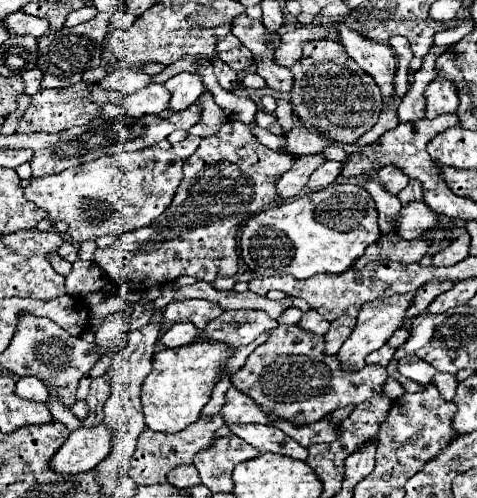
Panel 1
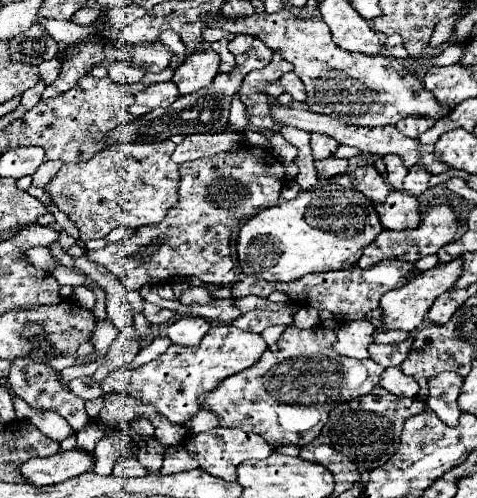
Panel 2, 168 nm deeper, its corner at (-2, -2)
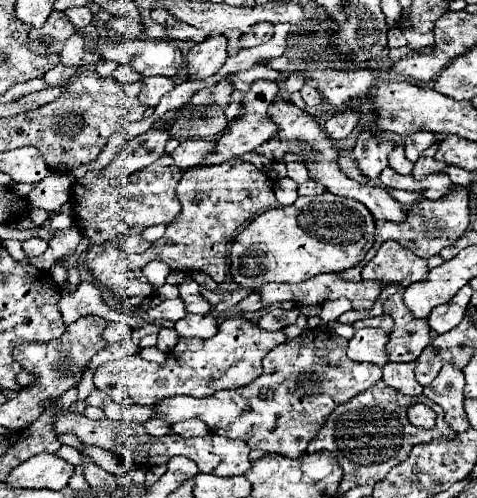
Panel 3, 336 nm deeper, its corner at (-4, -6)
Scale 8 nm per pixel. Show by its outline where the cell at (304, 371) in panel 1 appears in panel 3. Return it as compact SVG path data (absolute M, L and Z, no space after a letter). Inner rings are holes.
M306 329L302 331L300 337L286 341L278 347L274 347L266 357L264 357L264 373L248 383L246 387L236 387L236 389L222 389L206 399L196 399L196 397L170 397L158 403L158 415L170 419L172 423L198 417L202 419L212 433L230 437L230 439L242 439L246 441L252 449L260 449L266 453L278 453L290 459L298 459L304 455L308 443L318 435L322 429L322 423L328 419L328 415L354 395L366 391L374 383L382 379L382 369L374 367L374 363L356 363L346 357L346 347L348 341L344 337L338 337L336 333L328 329Z

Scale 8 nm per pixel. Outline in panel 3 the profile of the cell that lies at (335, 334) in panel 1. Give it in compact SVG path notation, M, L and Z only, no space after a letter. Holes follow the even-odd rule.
M372 327L358 329L350 339L348 357L354 361L368 361L378 367L384 367L388 363L386 343L388 335L382 329L372 329Z

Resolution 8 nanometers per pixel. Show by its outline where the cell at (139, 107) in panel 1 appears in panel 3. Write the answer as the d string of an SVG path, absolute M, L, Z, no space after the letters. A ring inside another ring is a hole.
M144 77L142 83L144 85L142 85L142 91L140 91L138 99L144 105L150 105L150 107L156 107L160 103L160 99L176 87L172 77Z

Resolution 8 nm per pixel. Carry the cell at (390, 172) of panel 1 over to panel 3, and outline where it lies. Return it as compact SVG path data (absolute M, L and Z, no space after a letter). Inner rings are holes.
M396 145L396 149L388 155L388 163L390 163L390 167L392 167L396 173L400 173L400 175L410 175L410 173L412 173L412 167L414 167L414 163L410 163L410 161L406 159L402 145Z

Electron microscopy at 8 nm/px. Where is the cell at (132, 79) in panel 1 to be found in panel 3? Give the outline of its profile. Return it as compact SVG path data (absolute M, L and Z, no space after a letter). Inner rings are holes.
M118 65L118 69L114 71L114 77L116 77L116 79L122 83L122 85L142 81L142 75L140 75L138 71L134 71L132 67L126 67L126 65Z

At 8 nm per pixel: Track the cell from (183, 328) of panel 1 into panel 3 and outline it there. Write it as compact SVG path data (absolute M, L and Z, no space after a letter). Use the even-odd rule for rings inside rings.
M188 313L184 319L180 319L174 329L178 331L180 337L186 337L186 339L206 339L206 337L212 337L218 329L218 321L216 317L212 315L192 315Z

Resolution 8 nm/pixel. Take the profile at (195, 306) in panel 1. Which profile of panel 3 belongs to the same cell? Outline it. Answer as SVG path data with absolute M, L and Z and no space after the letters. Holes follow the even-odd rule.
M256 293L248 295L246 299L242 299L238 303L238 311L242 311L242 313L256 313L260 309L262 309L262 301L260 301L260 297Z

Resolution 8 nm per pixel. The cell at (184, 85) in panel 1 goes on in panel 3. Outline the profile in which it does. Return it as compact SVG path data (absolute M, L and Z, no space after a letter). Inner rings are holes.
M210 33L206 41L196 43L186 55L186 79L200 81L218 73L226 63L226 37L222 33Z

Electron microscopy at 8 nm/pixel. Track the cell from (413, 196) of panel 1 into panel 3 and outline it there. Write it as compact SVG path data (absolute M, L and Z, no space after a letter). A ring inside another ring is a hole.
M434 143L434 145L432 145L430 149L426 149L426 151L420 155L420 159L414 163L414 171L412 171L412 177L414 177L414 179L424 179L424 177L428 177L428 175L432 175L432 173L444 171L446 165L434 161L436 149L438 149L438 145Z

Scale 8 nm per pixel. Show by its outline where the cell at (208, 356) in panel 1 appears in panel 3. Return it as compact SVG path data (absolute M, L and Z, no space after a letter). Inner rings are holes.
M230 317L218 325L218 333L210 339L180 339L172 351L166 353L166 363L158 365L152 361L142 359L140 355L128 355L118 361L108 361L100 365L94 373L94 385L108 393L116 403L122 405L156 405L162 399L174 397L174 395L190 395L190 397L208 397L214 395L220 389L228 387L242 387L256 379L262 373L262 359L280 343L284 343L286 337L282 331L268 333L256 327L246 317Z

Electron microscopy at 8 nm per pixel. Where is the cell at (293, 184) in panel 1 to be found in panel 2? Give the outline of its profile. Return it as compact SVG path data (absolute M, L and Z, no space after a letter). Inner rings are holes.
M312 133L312 141L310 143L312 143L314 159L328 159L328 157L332 157L332 153L338 147L336 139L332 139L328 135L320 135L320 133Z

